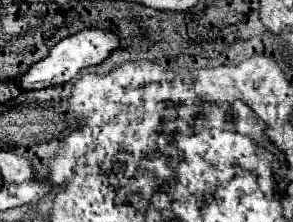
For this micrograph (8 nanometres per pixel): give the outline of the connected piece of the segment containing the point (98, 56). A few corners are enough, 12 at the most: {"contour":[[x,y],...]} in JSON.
{"contour":[[83,30],[31,64],[17,84],[69,82],[119,46],[115,34]]}

